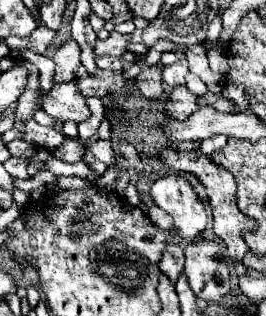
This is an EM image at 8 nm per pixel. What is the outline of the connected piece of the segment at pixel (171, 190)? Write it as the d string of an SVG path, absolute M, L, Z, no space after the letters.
M166 175L152 185L154 203L174 217L174 231L184 239L198 237L208 223L202 201L190 183L178 175Z

